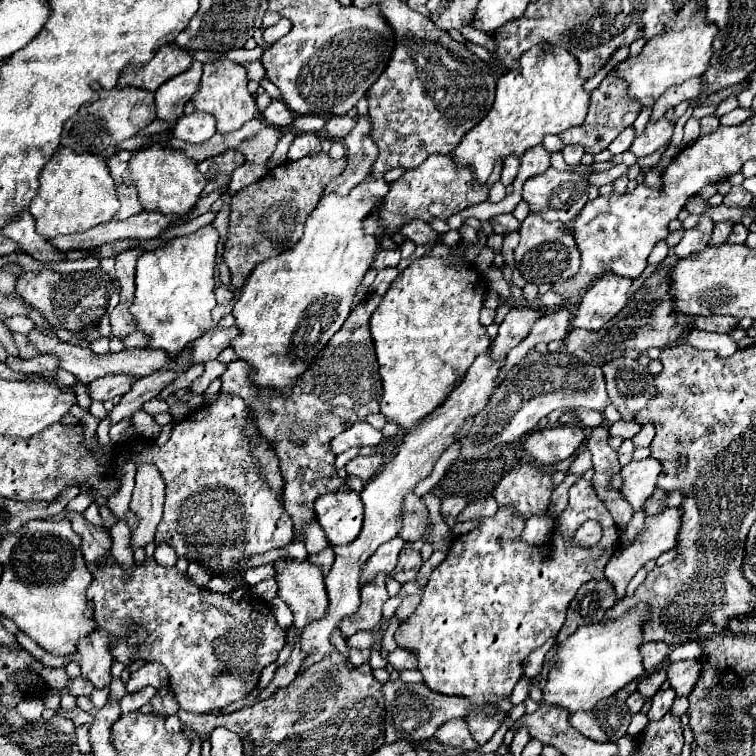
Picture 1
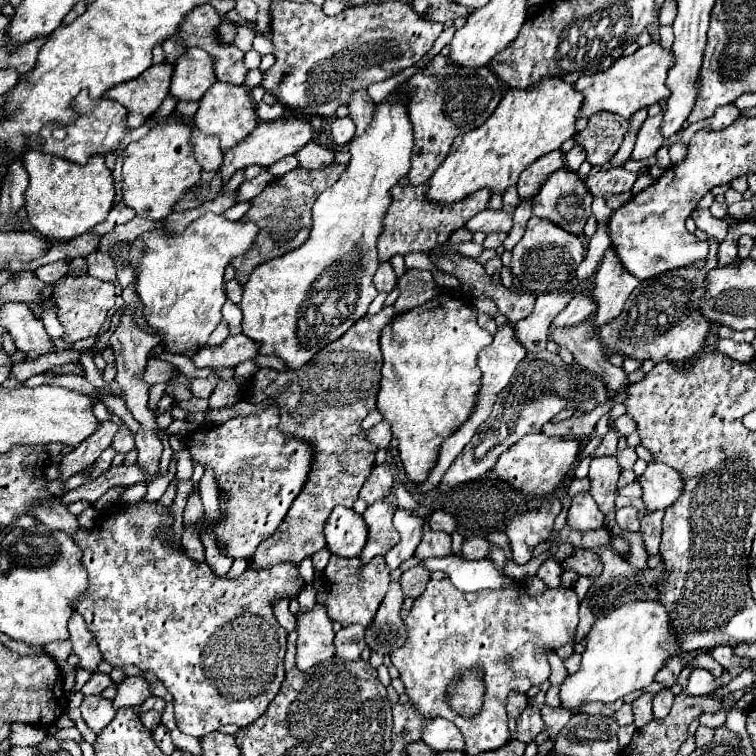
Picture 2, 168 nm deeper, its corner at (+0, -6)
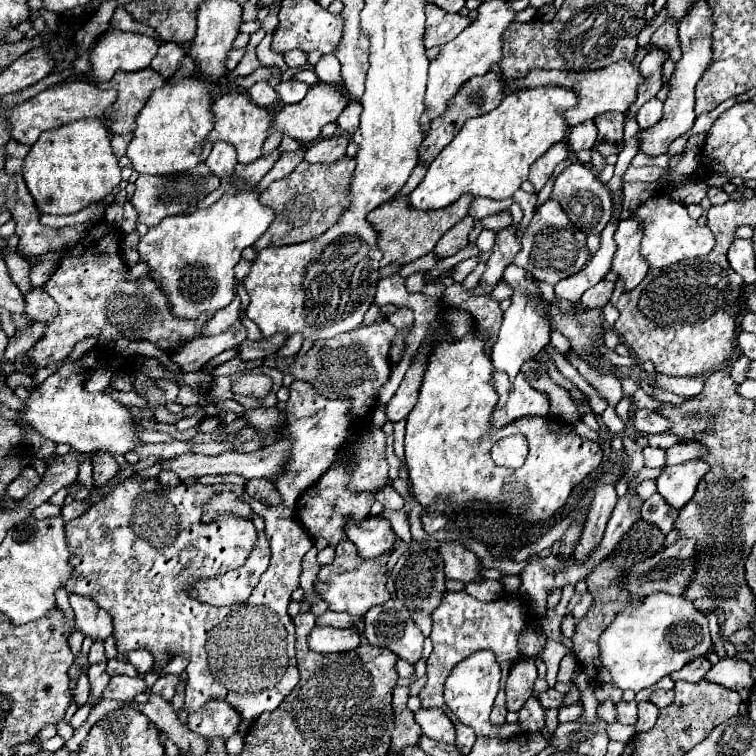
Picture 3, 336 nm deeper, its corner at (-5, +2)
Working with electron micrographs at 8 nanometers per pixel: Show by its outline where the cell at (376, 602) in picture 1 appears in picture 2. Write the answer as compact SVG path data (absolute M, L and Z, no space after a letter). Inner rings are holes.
M332 554L331 560L323 572L325 572L329 587L329 594L325 600L329 618L337 620L341 626L349 626L349 624L369 626L371 620L375 618L375 612L387 592L387 586L389 586L389 570L385 566L385 558L379 556L379 558L371 560L369 566L361 567L359 558L351 560L351 558Z

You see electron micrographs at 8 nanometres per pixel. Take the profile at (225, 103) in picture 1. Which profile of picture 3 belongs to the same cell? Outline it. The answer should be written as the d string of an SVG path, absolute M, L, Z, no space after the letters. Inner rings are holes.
M228 92L228 94L222 94L212 104L212 116L214 116L214 128L210 132L212 142L226 140L226 142L234 144L240 164L250 164L256 158L260 158L260 150L268 136L268 126L272 120L272 114L266 108L256 106L244 92Z

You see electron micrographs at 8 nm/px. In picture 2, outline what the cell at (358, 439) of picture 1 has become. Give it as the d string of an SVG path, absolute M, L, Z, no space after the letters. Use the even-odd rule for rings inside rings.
M381 420L375 428L371 428L367 432L367 440L373 442L377 448L389 448L389 442L391 442L393 434L391 434L391 424Z

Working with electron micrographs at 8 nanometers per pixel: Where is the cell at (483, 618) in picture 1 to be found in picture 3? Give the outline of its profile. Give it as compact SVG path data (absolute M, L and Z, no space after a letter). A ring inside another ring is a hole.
M460 590L460 592L444 592L444 598L440 600L440 606L432 612L432 654L426 660L426 686L420 690L420 700L422 700L422 708L432 708L438 706L442 708L454 722L456 726L456 746L462 754L468 754L476 742L476 734L472 728L468 728L466 724L460 724L458 718L450 712L450 708L444 704L442 700L442 686L446 676L450 674L450 670L464 660L466 656L470 656L476 650L492 650L500 668L502 668L502 680L500 680L500 692L496 696L494 708L492 708L492 724L494 726L502 726L506 724L506 698L504 698L504 682L508 676L508 670L514 662L524 660L526 656L522 656L518 650L518 638L520 634L528 628L530 624L530 616L532 616L532 606L526 598L522 596L502 596L494 602L482 602L474 596L470 596L468 592Z

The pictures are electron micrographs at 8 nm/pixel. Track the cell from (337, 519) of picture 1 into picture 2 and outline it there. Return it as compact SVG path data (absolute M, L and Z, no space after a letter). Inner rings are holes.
M335 506L327 524L325 524L327 548L331 554L345 558L357 558L367 544L369 528L363 516L345 506Z

